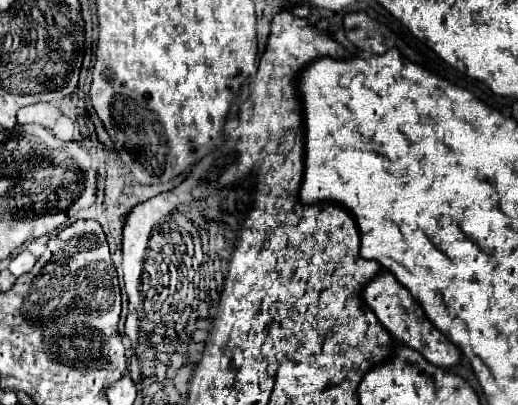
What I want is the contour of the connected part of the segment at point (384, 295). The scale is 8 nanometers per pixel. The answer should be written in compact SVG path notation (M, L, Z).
M384 272L376 276L366 288L364 288L364 300L372 308L372 312L378 316L378 320L384 324L384 328L404 346L418 350L428 358L428 362L440 366L440 368L452 368L460 362L462 352L458 346L454 346L422 312L422 306L412 298L412 294L390 274Z

